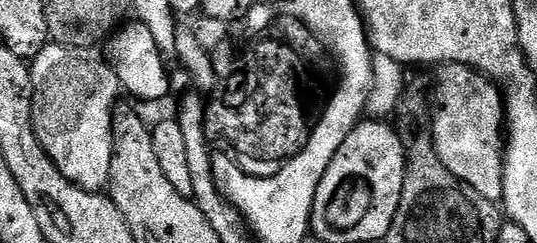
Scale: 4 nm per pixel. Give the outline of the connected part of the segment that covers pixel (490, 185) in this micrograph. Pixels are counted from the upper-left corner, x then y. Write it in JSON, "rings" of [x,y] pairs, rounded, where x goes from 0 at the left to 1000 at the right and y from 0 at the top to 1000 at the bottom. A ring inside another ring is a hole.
{"rings":[[[840,255],[829,276],[823,305],[823,342],[812,354],[812,465],[804,486],[808,523],[808,605],[823,671],[857,745],[872,753],[894,807],[927,831],[935,807],[935,671],[939,663],[937,556],[927,556],[931,535],[931,469],[912,440],[920,403],[922,358],[914,350],[903,305],[883,284],[864,255]]]}

